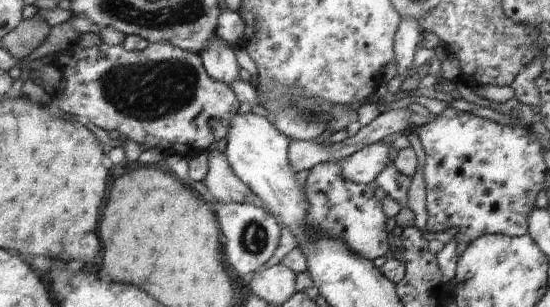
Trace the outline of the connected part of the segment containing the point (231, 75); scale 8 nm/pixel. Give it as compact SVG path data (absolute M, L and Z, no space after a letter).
M221 35L213 37L213 41L199 53L207 71L219 81L233 86L241 79L241 65L235 48L231 47Z

